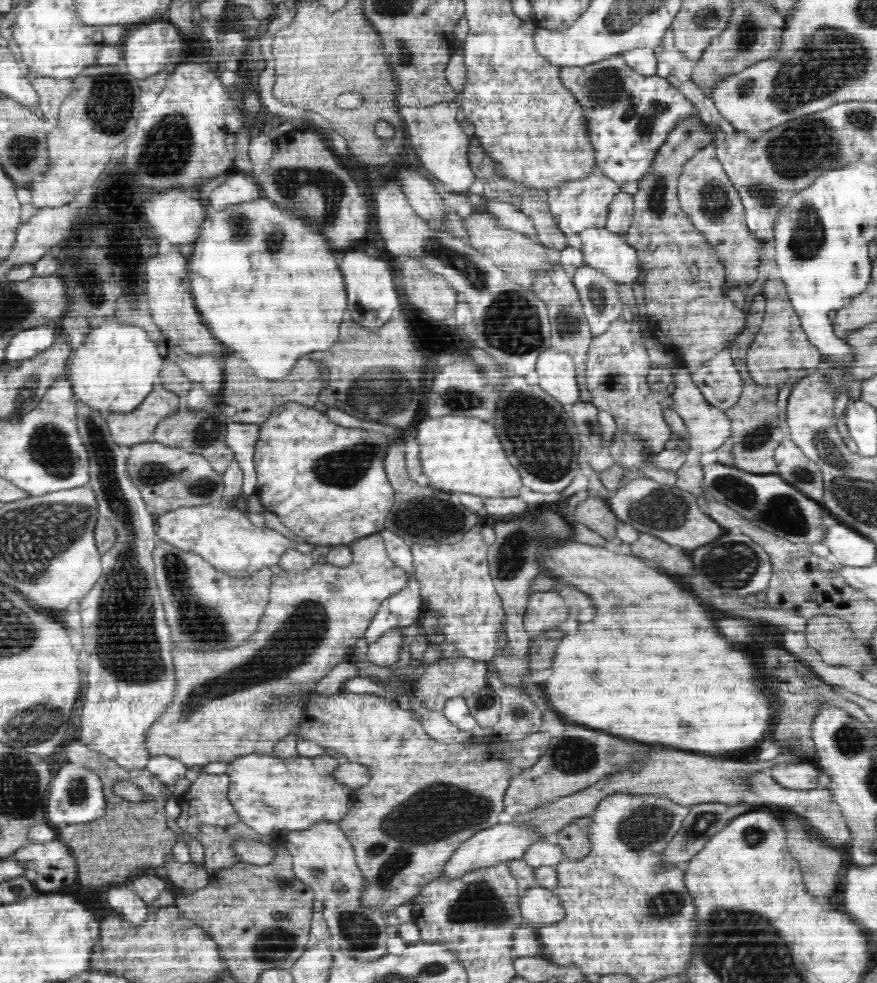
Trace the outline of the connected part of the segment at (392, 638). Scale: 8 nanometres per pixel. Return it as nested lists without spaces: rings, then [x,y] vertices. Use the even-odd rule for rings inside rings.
[[[404,628],[389,630],[382,634],[376,642],[368,645],[367,659],[372,664],[390,667],[394,662],[398,662],[402,644],[404,644]]]

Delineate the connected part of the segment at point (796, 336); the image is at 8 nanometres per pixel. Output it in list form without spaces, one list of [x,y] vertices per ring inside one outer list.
[[[768,279],[762,295],[765,297],[765,316],[755,342],[748,350],[746,366],[753,384],[764,382],[765,387],[780,388],[790,378],[790,370],[806,370],[808,374],[817,372],[822,354],[804,333],[799,314],[792,306],[781,279]]]

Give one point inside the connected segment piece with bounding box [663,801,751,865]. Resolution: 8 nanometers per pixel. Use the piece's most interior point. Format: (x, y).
(704, 820)

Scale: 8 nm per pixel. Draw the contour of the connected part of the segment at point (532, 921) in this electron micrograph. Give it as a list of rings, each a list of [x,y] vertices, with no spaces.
[[[538,886],[525,889],[518,905],[526,926],[532,926],[535,930],[564,918],[562,903],[554,896],[553,889]]]

